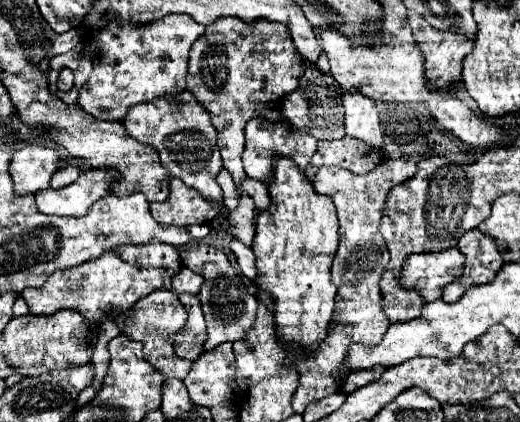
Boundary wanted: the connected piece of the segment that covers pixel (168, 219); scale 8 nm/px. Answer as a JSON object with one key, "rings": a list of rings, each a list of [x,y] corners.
{"rings":[[[172,178],[168,198],[164,202],[152,202],[150,212],[160,224],[192,226],[208,224],[220,212],[220,204],[204,198],[194,188],[188,188],[182,180]]]}

